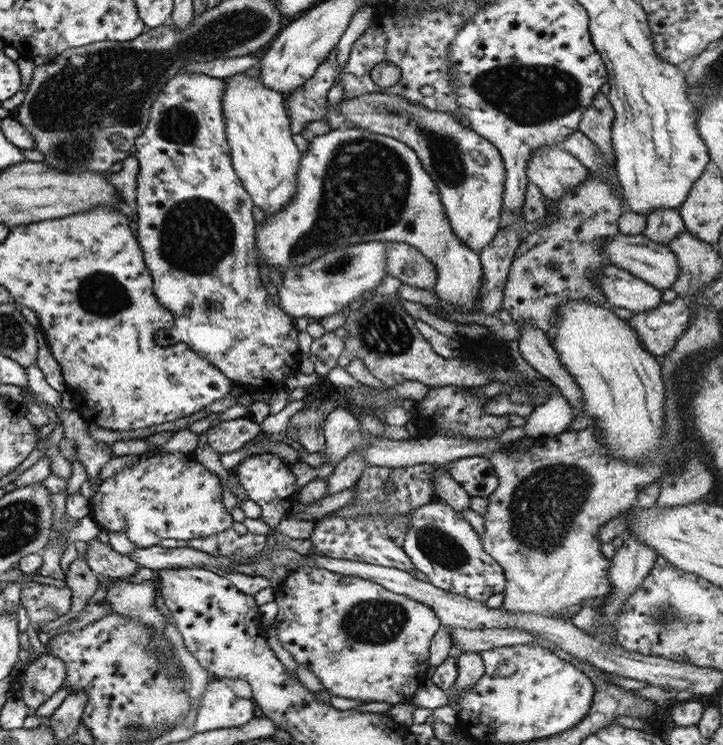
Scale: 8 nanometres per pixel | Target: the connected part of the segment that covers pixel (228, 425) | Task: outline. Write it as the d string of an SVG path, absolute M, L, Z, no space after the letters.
M243 416L220 421L217 426L210 427L205 433L209 446L221 455L241 448L245 442L252 442L260 432L259 423Z

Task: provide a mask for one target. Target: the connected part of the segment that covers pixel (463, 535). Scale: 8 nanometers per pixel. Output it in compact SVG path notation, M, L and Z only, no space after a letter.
M434 499L410 511L409 518L403 552L414 570L423 572L433 586L483 602L492 594L503 592L506 578L501 565L485 553L480 537L461 513L456 513L447 503Z

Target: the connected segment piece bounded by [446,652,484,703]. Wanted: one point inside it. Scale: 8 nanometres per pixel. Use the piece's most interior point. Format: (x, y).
(469, 667)

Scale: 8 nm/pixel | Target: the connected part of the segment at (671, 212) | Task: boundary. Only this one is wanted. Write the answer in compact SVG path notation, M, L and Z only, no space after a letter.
M659 209L646 217L642 234L648 241L665 246L683 230L684 225L677 209Z

